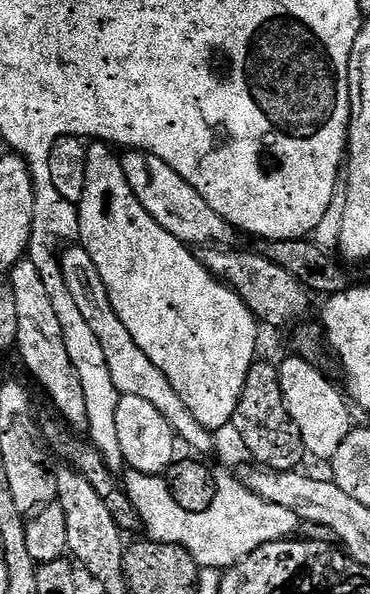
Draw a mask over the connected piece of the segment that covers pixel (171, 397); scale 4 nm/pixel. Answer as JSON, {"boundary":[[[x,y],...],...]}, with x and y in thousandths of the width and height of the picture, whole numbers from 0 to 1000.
{"boundary":[[[192,412],[178,419],[181,424],[173,421],[159,429],[165,460],[173,461],[176,476],[197,493],[197,502],[208,507],[230,539],[251,551],[254,566],[273,574],[297,633],[305,635],[305,645],[322,663],[327,667],[357,663],[403,675],[465,717],[476,734],[492,744],[497,739],[505,753],[530,761],[538,753],[538,726],[557,726],[554,715],[543,715],[543,709],[532,709],[532,702],[511,695],[511,682],[500,682],[500,675],[478,668],[478,655],[457,648],[457,635],[446,635],[446,628],[435,628],[435,621],[424,621],[424,614],[414,614],[403,601],[392,601],[392,588],[381,588],[381,581],[359,574],[359,561],[349,561],[349,554],[327,547],[316,527],[300,519],[295,493],[262,460],[262,446],[251,446],[251,433],[241,433],[241,426],[222,412]]]}

